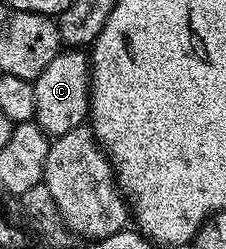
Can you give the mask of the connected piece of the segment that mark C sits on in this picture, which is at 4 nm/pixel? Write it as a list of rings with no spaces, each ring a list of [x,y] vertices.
[[[62,49],[38,73],[34,81],[34,109],[36,118],[34,122],[42,128],[49,137],[65,135],[70,129],[85,126],[89,118],[88,97],[92,89],[92,68],[90,55],[84,49]]]

